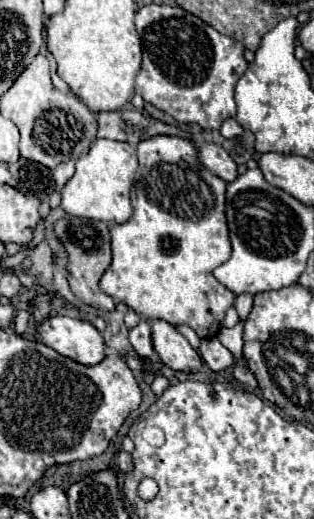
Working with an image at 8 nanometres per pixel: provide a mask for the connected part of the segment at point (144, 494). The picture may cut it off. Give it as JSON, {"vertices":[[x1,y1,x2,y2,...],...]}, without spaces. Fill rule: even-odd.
{"vertices":[[145,478,138,487,138,494,144,500,153,499,158,493,158,485,151,478]]}

